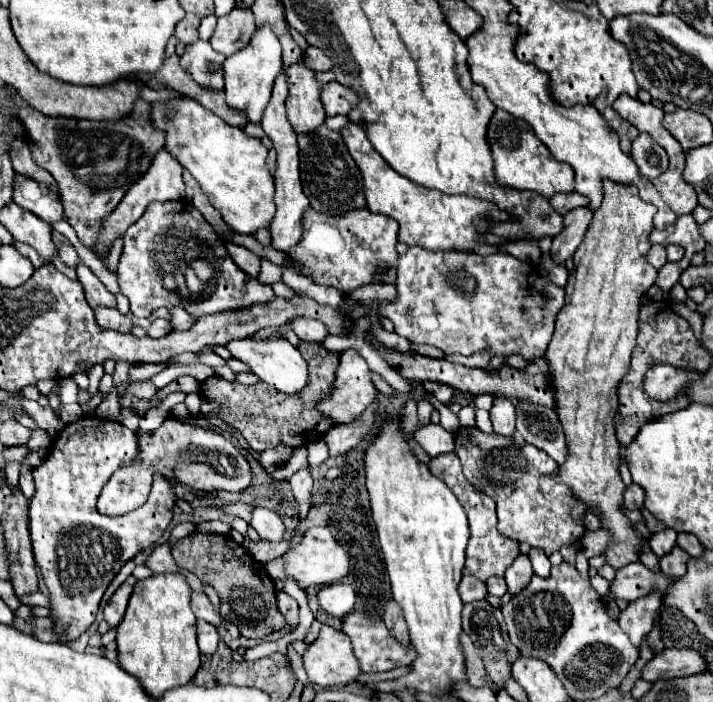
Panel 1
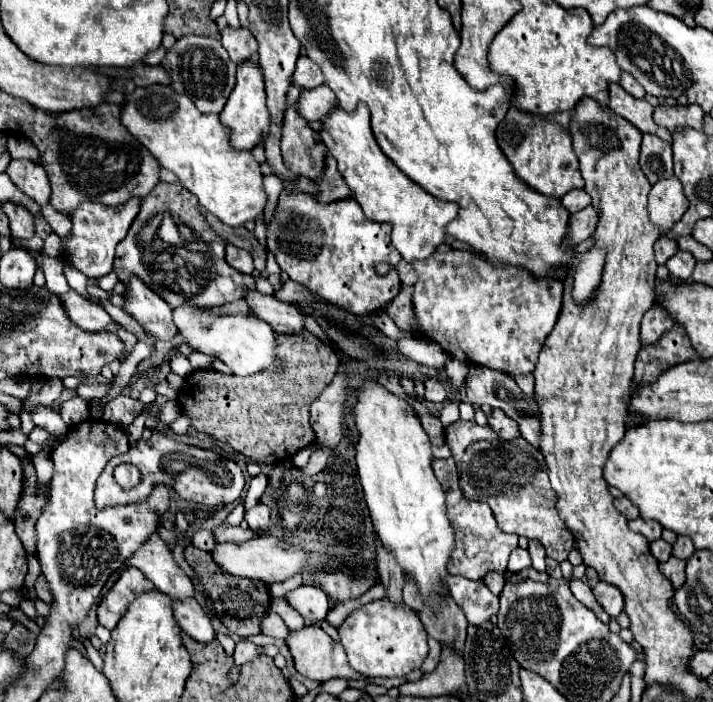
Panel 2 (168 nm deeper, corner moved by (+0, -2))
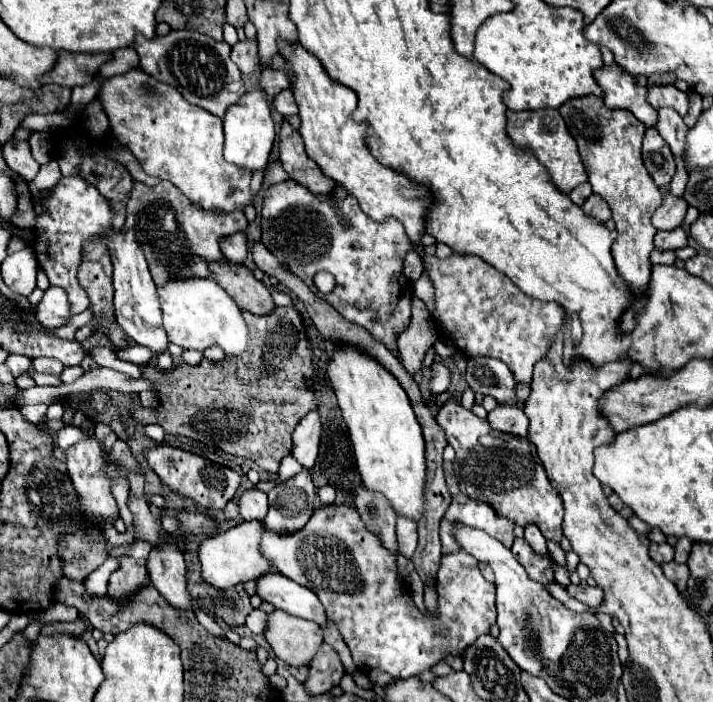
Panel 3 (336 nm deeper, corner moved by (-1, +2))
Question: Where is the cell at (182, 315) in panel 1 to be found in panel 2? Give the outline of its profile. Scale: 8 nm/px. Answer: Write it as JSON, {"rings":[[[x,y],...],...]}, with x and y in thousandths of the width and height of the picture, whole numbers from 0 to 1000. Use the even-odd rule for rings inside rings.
{"rings":[[[185,393],[174,413],[171,442],[194,456],[202,473],[219,484],[238,484],[250,473],[241,464],[241,439],[194,393]]]}

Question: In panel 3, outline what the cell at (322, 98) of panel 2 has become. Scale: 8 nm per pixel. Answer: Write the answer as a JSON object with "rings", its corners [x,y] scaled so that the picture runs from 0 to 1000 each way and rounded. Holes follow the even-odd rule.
{"rings":[[[397,128],[391,137],[386,137],[383,151],[386,151],[397,165],[411,165],[411,162],[419,160],[419,151],[417,151],[408,128]]]}

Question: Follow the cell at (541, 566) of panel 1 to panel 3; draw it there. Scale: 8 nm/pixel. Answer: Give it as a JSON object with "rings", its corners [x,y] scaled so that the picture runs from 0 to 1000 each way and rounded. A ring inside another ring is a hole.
{"rings":[[[753,749],[736,752],[736,769],[739,769],[742,778],[748,781],[748,786],[756,789],[756,792],[764,792],[764,789],[770,786],[770,783],[767,783],[767,769],[762,766],[762,761],[759,761],[759,755],[756,755]]]}

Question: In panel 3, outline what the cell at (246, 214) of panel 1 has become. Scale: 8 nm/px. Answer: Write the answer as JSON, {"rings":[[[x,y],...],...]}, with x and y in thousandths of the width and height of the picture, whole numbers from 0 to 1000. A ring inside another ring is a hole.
{"rings":[[[195,97],[144,117],[139,140],[161,194],[189,219],[209,251],[243,259],[285,299],[327,302],[355,291],[352,245],[313,228],[313,177],[285,154],[271,154],[248,131]]]}

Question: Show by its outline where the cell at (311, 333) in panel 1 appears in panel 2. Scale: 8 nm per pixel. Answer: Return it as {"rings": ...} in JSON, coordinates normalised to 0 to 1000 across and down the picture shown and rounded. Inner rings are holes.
{"rings":[[[362,413],[342,416],[342,427],[351,444],[379,462],[390,476],[415,476],[426,467],[424,444],[410,433],[393,430],[384,422],[365,419]]]}

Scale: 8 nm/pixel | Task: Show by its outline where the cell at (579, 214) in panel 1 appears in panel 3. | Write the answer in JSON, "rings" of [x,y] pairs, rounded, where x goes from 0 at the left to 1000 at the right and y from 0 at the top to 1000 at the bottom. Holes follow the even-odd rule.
{"rings":[[[829,276],[829,279],[823,282],[823,288],[820,288],[815,296],[818,296],[820,305],[835,308],[840,316],[851,316],[851,313],[857,311],[854,293],[851,293],[849,285],[843,285],[843,279],[837,279],[837,276]]]}

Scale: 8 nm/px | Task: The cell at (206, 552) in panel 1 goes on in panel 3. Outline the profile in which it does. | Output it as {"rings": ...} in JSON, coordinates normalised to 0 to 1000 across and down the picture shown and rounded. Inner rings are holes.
{"rings":[[[259,786],[259,801],[265,809],[265,821],[262,821],[265,843],[271,843],[273,860],[299,872],[304,880],[310,880],[321,892],[341,892],[346,875],[355,869],[349,858],[349,846],[344,843],[341,832],[332,832],[318,840],[304,840],[282,823],[276,786]]]}

